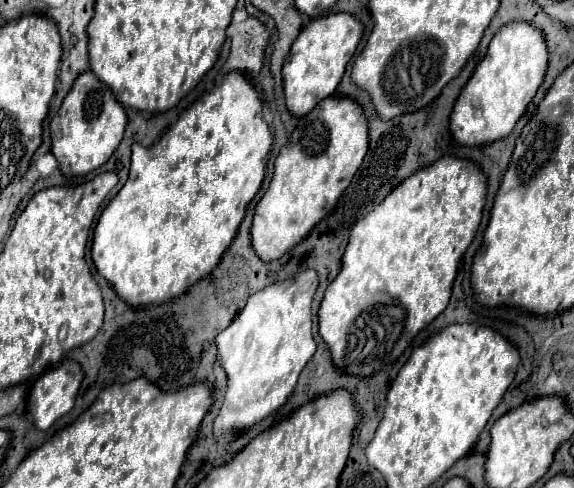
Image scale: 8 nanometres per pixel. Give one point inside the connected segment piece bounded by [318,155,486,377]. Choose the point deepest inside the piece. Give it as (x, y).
(397, 272)

